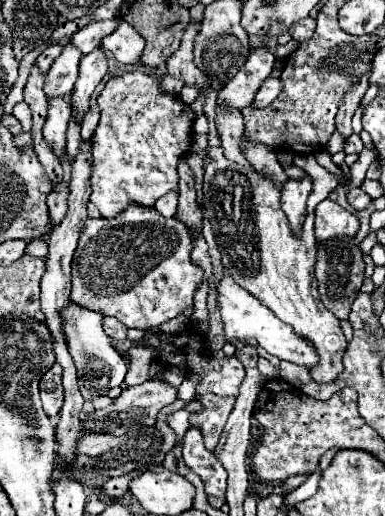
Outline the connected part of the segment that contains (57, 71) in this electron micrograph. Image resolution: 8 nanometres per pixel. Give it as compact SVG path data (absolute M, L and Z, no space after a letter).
M65 45L61 55L51 65L45 75L45 95L47 97L69 97L75 85L75 77L79 73L81 51L75 45Z

